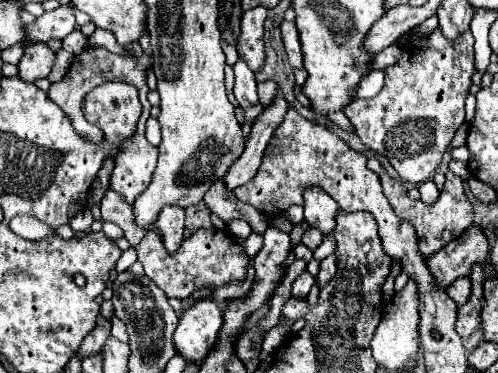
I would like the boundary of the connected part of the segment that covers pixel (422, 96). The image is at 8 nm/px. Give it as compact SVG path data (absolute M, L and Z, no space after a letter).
M434 30L430 36L416 36L402 50L402 58L398 60L398 64L386 68L384 88L374 98L354 100L344 108L344 114L354 124L362 144L374 150L376 154L386 156L404 182L410 184L426 182L440 164L456 130L464 124L464 100L468 96L468 88L472 86L470 78L476 72L472 44L474 38L470 32L466 32L462 38L454 42L446 40L440 30Z

